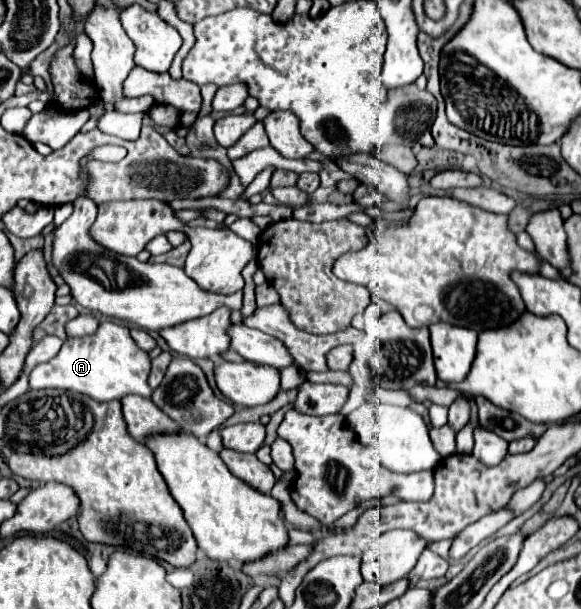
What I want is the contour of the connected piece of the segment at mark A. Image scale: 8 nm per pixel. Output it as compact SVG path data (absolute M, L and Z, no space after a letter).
M106 320L90 336L68 338L58 356L54 356L50 362L34 366L34 370L28 374L28 380L32 390L38 388L74 390L98 402L120 400L126 394L140 394L144 398L150 398L152 396L152 388L148 386L150 364L152 362L148 352L138 348L134 338L130 336L128 326Z

